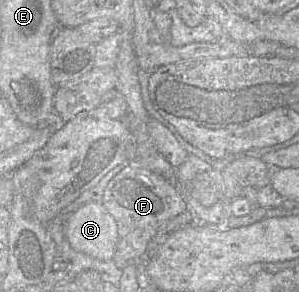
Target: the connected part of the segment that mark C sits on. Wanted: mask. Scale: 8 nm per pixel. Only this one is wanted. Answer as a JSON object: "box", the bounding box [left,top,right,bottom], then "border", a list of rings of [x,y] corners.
{"box":[65,202,118,261],"border":[[[89,202],[66,215],[65,237],[72,249],[101,261],[113,260],[118,243],[114,217],[98,202]]]}

